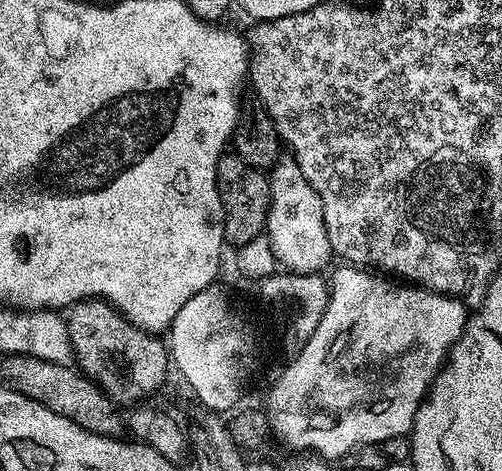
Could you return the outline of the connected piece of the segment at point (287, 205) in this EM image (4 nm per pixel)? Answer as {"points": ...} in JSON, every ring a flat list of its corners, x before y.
{"points":[[286,156,275,162,268,177,270,207,264,237,270,242,272,252,287,271,296,274,317,274,325,271,325,266,332,259,332,251,320,196,312,188,312,184,308,184,293,157]]}

